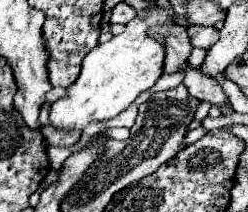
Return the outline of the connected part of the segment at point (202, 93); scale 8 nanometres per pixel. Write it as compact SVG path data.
M185 63L185 67L181 67L185 71L185 87L189 89L189 95L199 99L199 101L207 101L211 105L223 107L229 105L229 97L223 93L221 85L215 79L209 79L207 75L201 75L199 69L191 67L189 63Z

